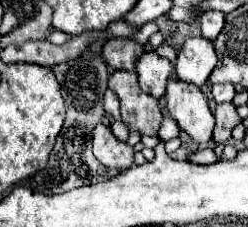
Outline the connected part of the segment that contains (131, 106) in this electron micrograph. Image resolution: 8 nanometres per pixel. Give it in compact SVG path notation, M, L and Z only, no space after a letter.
M114 71L108 79L108 87L120 99L120 115L130 133L138 131L140 135L158 135L164 121L160 101L138 87L134 71Z

